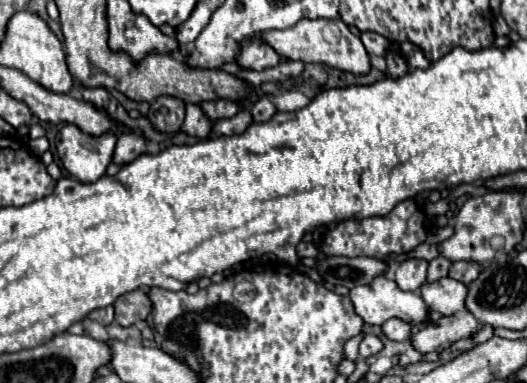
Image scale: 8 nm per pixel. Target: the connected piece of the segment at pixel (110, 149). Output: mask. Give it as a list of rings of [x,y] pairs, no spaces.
[[[66,124],[56,136],[56,150],[70,176],[82,184],[92,184],[92,180],[106,174],[106,168],[114,156],[116,140],[118,136],[114,132],[92,136],[74,124]]]

